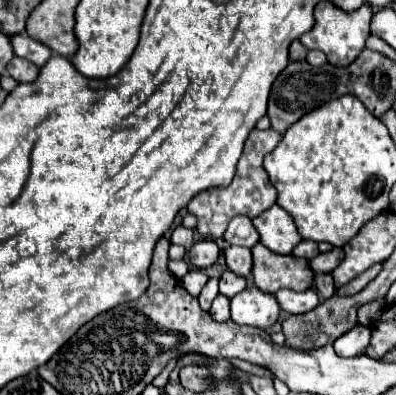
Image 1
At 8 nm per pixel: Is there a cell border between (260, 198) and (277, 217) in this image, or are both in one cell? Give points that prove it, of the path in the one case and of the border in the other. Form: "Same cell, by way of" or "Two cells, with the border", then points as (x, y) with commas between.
Two cells, with the border (252, 220), (276, 204)

